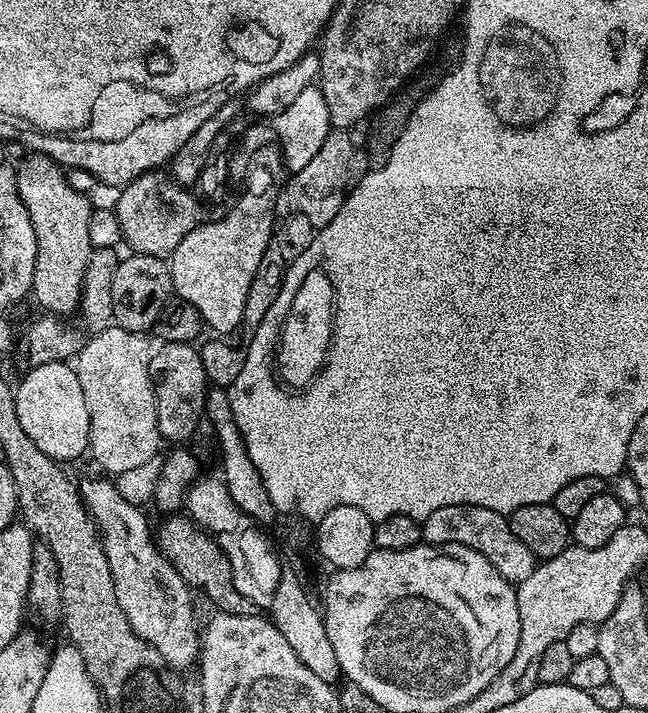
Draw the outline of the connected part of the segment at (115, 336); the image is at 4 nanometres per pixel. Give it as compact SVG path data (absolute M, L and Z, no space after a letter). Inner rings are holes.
M109 326L89 335L74 357L78 383L82 385L82 394L86 398L86 410L90 410L88 452L96 459L98 467L105 468L100 470L109 472L108 474L134 470L137 466L142 466L142 462L150 462L150 458L161 451L162 437L158 430L158 410L150 374L154 348L153 345L148 345L148 339L147 335Z

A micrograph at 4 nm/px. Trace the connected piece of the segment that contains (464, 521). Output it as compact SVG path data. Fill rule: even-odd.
M481 504L442 506L442 510L434 510L434 514L422 521L420 534L425 544L461 544L470 546L470 550L478 550L478 554L482 554L482 558L486 558L502 578L516 586L530 578L538 563L536 556L530 554L530 550L526 550L524 543L514 535L514 530L510 530L508 516Z

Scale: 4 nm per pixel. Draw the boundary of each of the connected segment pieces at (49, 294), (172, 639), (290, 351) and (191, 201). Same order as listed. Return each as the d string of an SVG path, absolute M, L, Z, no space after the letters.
M40 152L28 154L16 168L18 192L30 214L30 226L34 226L38 242L31 295L36 296L45 313L68 318L80 307L82 282L93 249L90 242L93 207L87 195L79 192L64 175L61 165Z
M103 475L96 476L93 480L80 480L78 487L80 490L80 497L84 499L84 504L88 507L88 513L92 515L93 520L96 522L97 529L100 534L101 540L104 541L104 553L106 554L106 562L110 562L110 574L114 578L114 594L118 594L118 606L122 606L122 614L126 614L126 618L130 622L130 626L134 630L134 634L138 634L138 638L142 638L150 646L154 646L154 650L158 650L161 661L165 665L168 664L172 668L188 668L197 663L200 654L200 641L202 639L201 633L198 631L198 624L196 628L196 612L192 609L192 596L189 584L179 576L178 570L171 565L161 552L158 544L157 537L154 535L153 525L148 525L148 520L143 516L141 509L137 505L126 502L126 498L122 498L122 494L118 494L115 483L111 479L105 478Z
M324 270L308 272L302 286L298 286L298 294L280 328L280 343L274 357L274 371L289 389L303 390L319 376L332 346L332 313L335 307L333 277Z
M153 170L142 173L129 184L121 187L121 198L114 211L118 218L123 243L125 245L128 243L132 247L129 249L133 253L141 252L147 256L168 258L178 246L178 242L182 242L182 238L186 238L186 234L190 234L190 230L194 230L199 224L204 223L206 219L204 207L206 207L205 201L195 191L176 183L167 171Z

